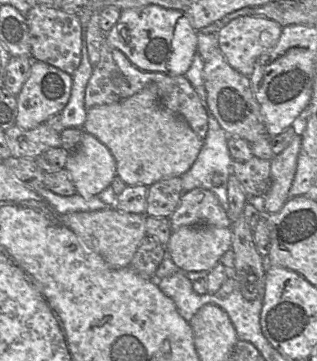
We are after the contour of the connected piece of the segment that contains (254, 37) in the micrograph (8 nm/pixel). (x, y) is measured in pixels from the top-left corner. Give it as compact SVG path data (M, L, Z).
M240 16L217 33L218 45L232 68L249 77L257 58L278 42L282 26L262 17Z

